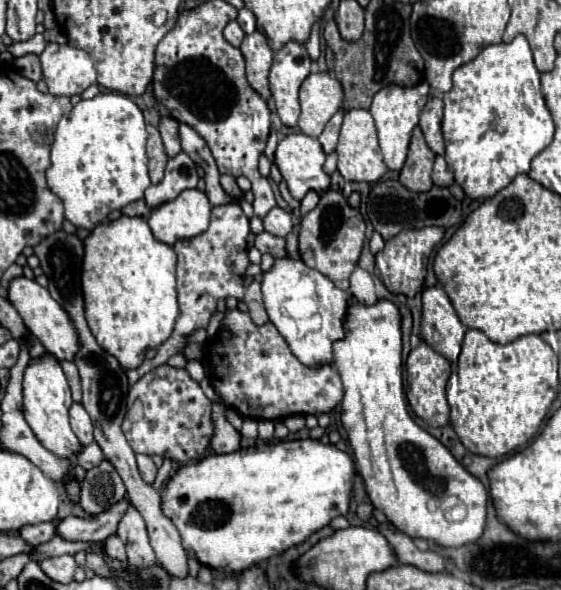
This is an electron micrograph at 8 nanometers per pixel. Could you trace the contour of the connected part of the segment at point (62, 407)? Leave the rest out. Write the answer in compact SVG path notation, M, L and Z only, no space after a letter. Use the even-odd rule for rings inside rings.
M45 354L39 360L31 360L23 374L23 416L33 430L33 434L39 438L39 442L51 450L57 458L69 458L71 454L77 454L78 464L85 470L99 466L105 456L98 444L94 441L88 446L81 446L77 436L73 434L69 426L69 408L71 408L71 392L69 384L65 380L65 374L59 366L59 360L51 354Z

